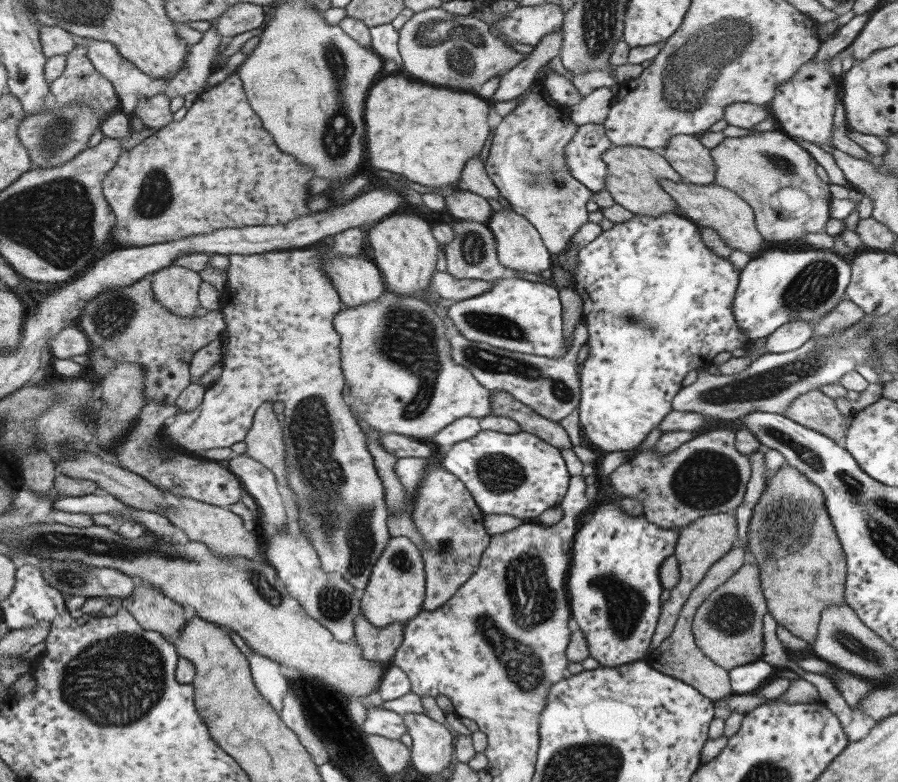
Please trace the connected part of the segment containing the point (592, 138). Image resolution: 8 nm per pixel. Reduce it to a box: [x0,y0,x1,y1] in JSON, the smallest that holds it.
[562,124,611,193]

